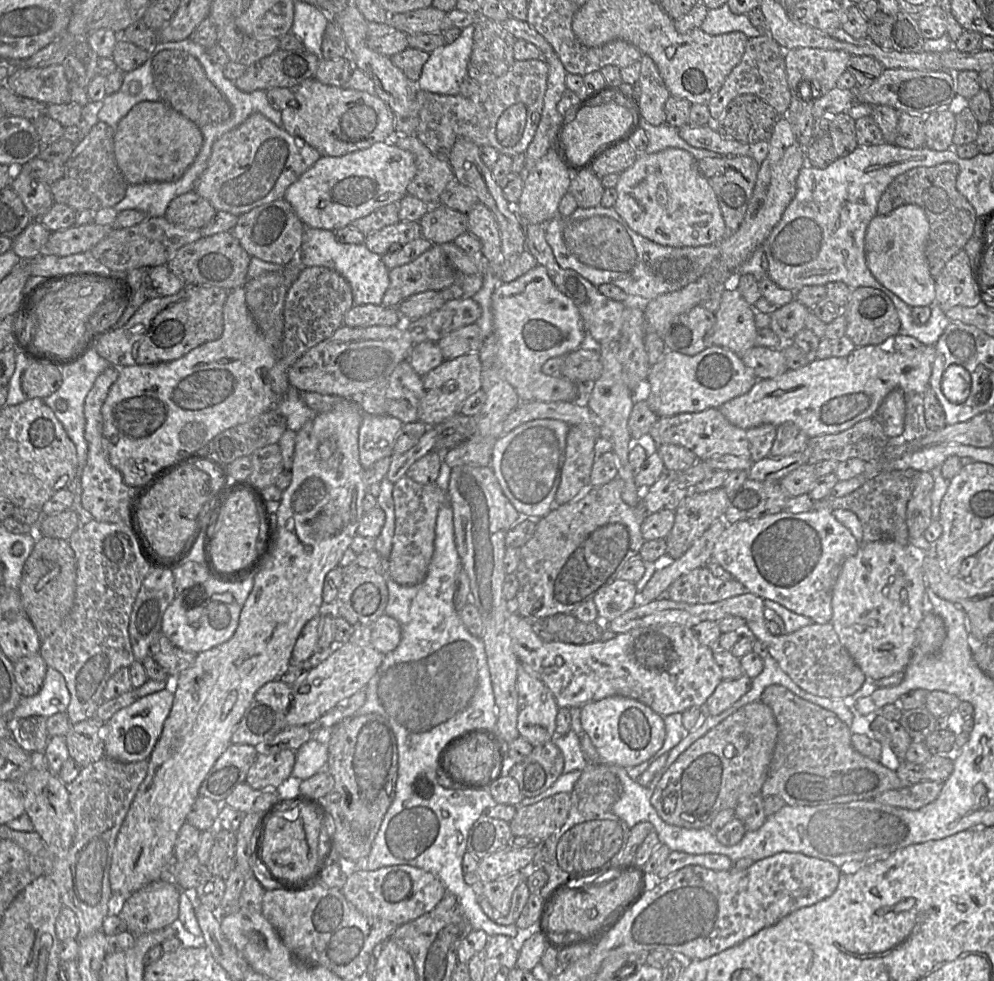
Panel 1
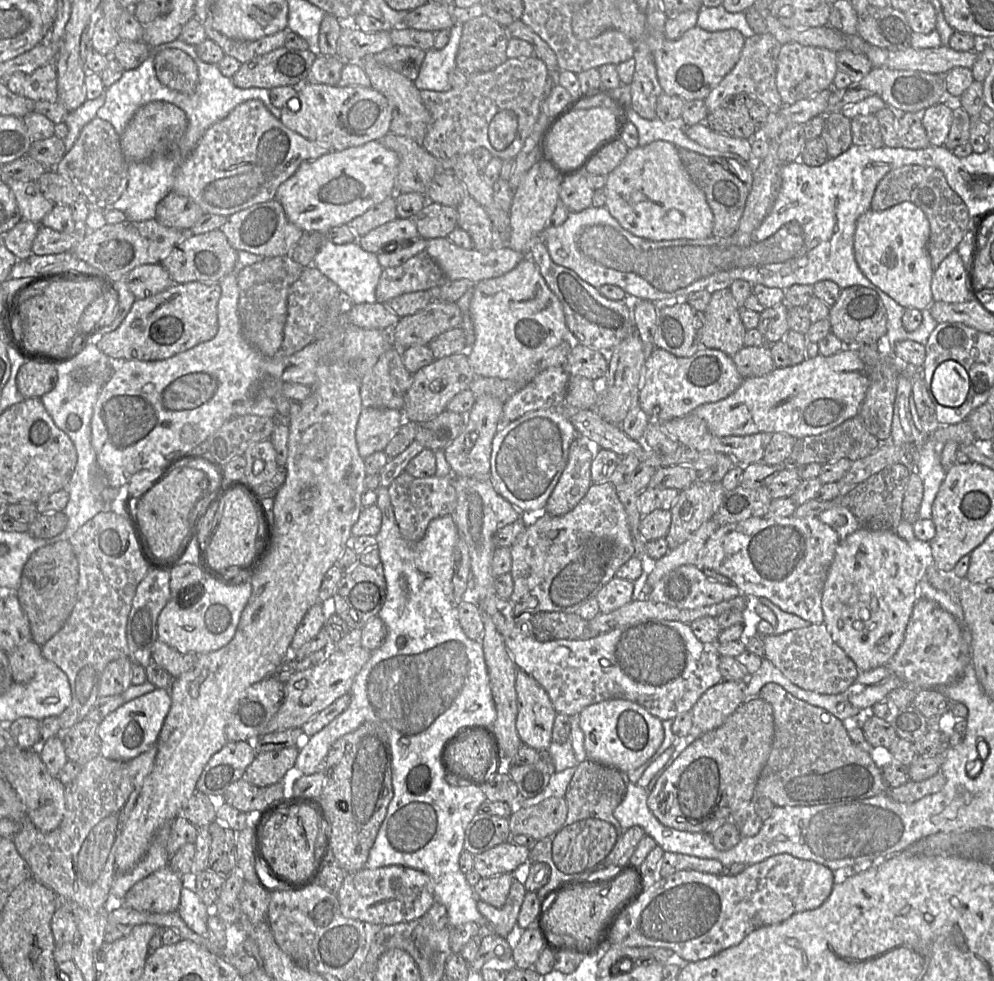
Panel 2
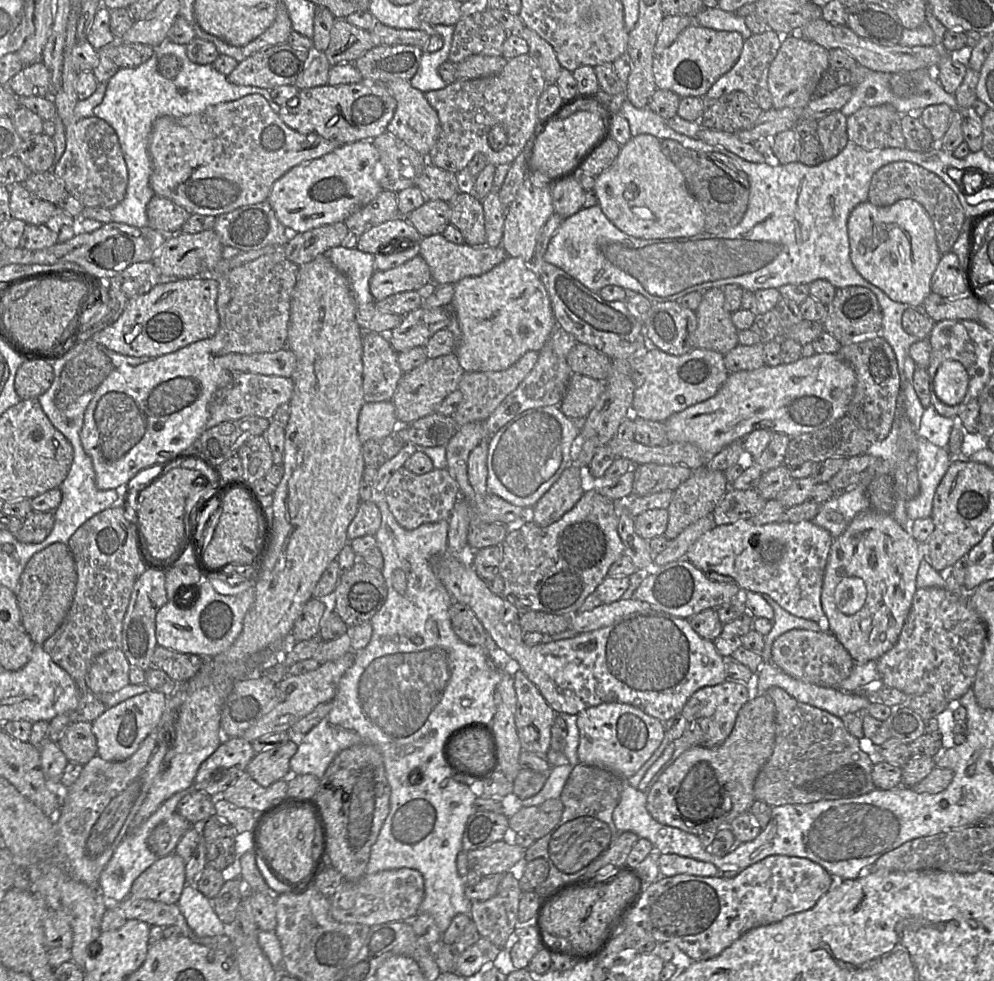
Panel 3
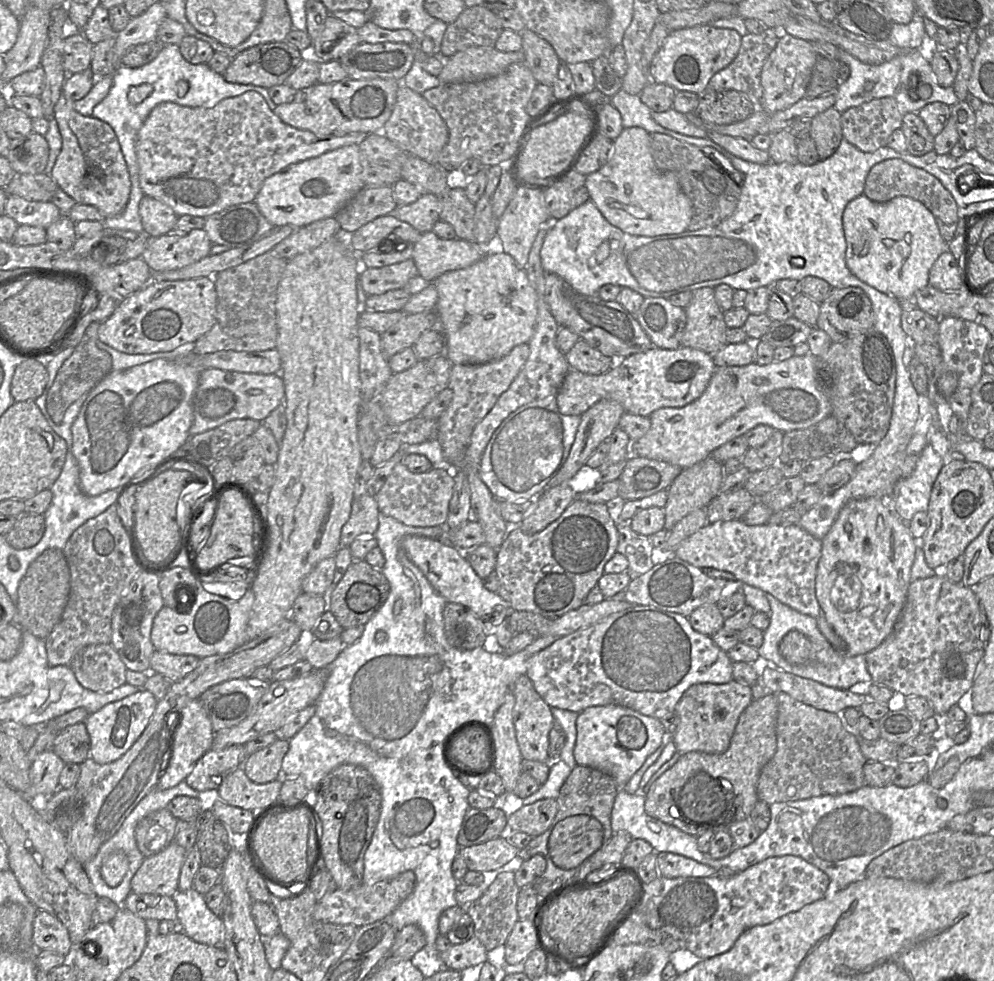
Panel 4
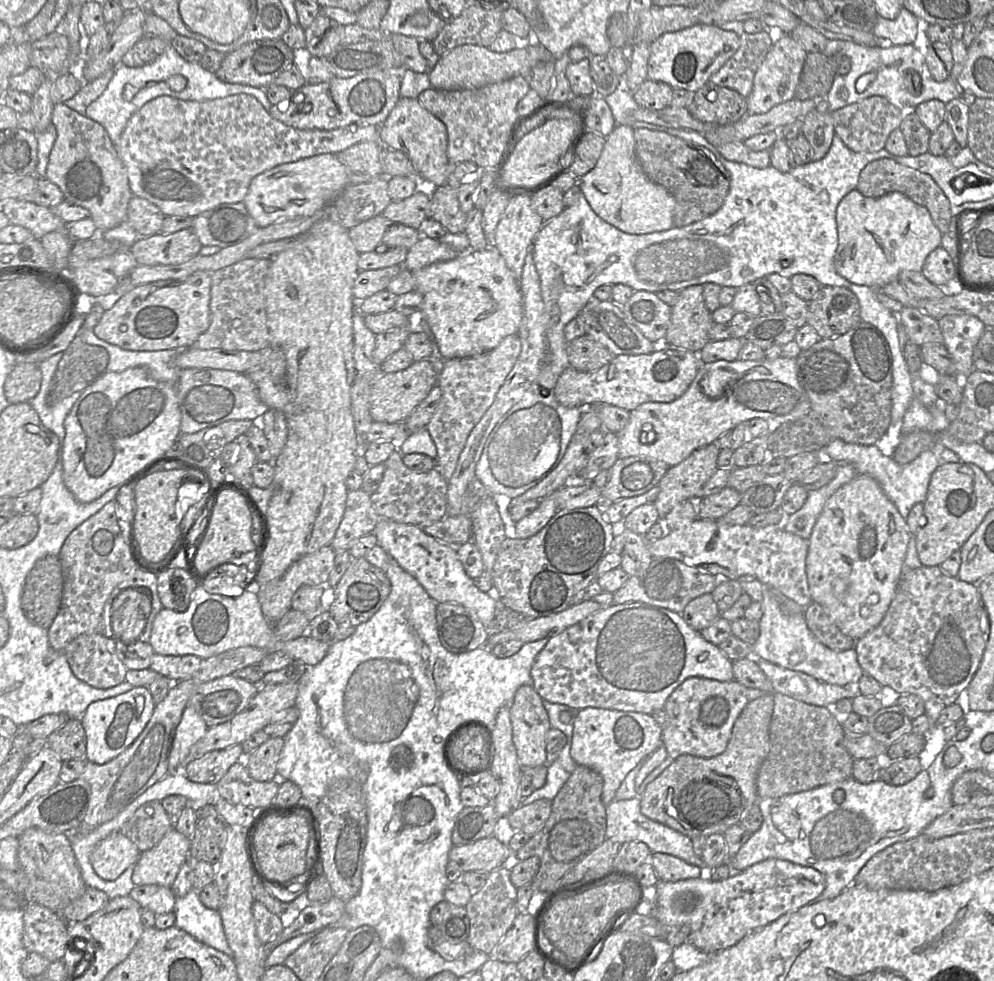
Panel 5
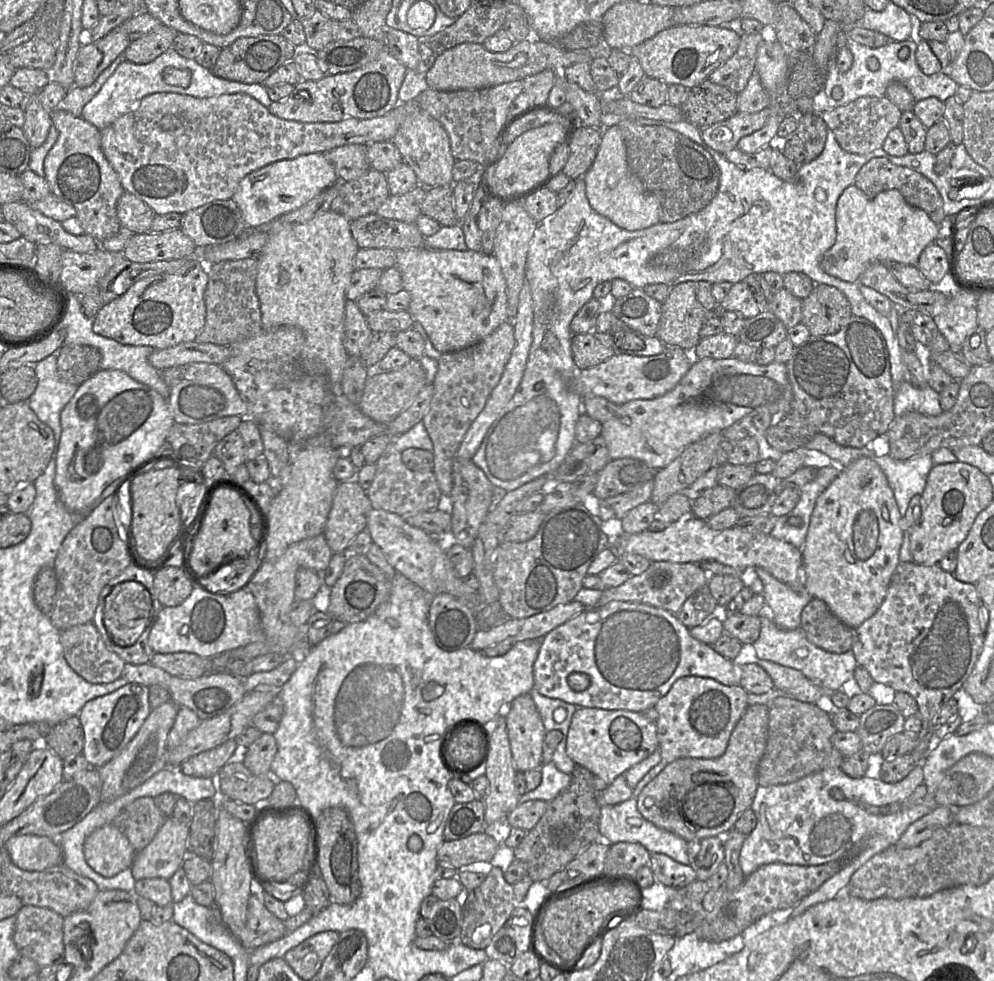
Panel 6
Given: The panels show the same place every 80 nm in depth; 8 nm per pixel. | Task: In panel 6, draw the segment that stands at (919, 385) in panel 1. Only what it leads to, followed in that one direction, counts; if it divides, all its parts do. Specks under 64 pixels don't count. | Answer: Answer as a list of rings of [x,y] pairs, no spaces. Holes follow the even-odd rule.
[[[735,358],[702,359],[691,365],[688,372],[669,392],[654,399],[633,400],[617,407],[614,417],[602,423],[600,436],[604,439],[611,460],[634,458],[654,470],[668,466],[690,444],[707,435],[722,432],[746,415],[768,413],[773,421],[791,412],[793,398],[786,366],[773,362],[765,366],[744,363]]]

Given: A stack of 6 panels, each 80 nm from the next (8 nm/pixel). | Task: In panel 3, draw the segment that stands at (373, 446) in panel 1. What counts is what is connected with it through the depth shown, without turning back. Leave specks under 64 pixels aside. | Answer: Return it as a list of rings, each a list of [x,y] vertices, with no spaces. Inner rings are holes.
[[[391,401],[365,402],[361,407],[358,417],[358,438],[361,443],[367,440],[380,442],[386,436],[394,432],[399,426],[396,417],[395,407]]]

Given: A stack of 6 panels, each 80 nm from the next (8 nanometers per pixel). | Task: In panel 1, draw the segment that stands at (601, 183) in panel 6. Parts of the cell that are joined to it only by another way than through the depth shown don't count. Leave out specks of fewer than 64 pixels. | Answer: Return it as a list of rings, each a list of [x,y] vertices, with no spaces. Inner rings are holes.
[[[669,147],[655,153],[640,153],[636,161],[620,173],[616,185],[616,211],[638,234],[661,245],[684,247],[719,243],[725,235],[725,222],[717,196],[700,173],[698,160],[688,151]]]

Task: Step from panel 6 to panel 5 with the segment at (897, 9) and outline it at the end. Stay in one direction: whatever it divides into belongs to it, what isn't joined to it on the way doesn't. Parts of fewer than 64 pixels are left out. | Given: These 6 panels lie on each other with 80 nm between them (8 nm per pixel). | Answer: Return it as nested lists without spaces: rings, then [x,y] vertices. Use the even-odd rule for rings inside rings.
[[[902,7],[895,19],[879,15],[873,34],[882,42],[891,45],[913,44],[917,37],[920,19],[911,11]]]

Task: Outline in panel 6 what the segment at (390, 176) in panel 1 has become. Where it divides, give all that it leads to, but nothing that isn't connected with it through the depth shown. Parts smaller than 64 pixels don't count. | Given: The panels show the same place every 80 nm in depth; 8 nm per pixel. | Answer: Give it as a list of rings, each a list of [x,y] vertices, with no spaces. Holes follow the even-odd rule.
[[[323,153],[300,155],[270,163],[246,175],[232,197],[248,228],[262,228],[278,217],[305,205],[338,182],[333,165]]]

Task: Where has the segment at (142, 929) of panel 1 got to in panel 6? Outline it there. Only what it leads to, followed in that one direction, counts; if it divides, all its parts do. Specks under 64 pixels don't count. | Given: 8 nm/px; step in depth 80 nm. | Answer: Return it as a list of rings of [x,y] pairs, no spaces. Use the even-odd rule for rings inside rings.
[[[172,816],[165,819],[151,842],[137,852],[131,865],[135,881],[150,878],[170,880],[188,855],[190,825]]]

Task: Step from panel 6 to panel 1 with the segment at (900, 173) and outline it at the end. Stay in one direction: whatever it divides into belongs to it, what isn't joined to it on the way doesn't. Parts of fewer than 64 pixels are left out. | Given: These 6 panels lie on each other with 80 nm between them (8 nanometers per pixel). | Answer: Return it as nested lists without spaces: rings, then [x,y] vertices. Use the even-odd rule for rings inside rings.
[[[945,162],[933,167],[915,167],[897,176],[883,192],[877,213],[888,215],[904,204],[916,204],[926,213],[930,232],[926,246],[926,257],[930,274],[937,279],[945,265],[958,252],[964,249],[974,233],[977,215],[972,204],[956,187],[959,166]]]

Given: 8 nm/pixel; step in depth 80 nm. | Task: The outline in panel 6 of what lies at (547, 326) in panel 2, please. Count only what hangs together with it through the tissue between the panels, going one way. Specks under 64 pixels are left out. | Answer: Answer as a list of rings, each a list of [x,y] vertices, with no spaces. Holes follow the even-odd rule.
[[[416,247],[396,250],[396,267],[401,272],[403,288],[411,296],[408,311],[425,329],[433,346],[442,354],[469,347],[490,335],[502,323],[510,322],[506,281],[496,257],[482,251],[440,250]]]

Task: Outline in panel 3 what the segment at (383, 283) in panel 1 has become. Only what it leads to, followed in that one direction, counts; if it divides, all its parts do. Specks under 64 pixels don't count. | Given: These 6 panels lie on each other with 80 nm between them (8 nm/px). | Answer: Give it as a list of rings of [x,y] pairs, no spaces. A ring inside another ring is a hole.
[[[350,235],[345,244],[328,249],[324,255],[347,277],[356,304],[372,304],[375,300],[369,281],[376,271],[374,255],[358,250],[356,239],[356,236]]]

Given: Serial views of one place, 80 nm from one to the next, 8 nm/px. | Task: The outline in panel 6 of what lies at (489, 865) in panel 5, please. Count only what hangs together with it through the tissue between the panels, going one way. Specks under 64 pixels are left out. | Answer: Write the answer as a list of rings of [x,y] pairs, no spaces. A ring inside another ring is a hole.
[[[485,832],[444,841],[437,851],[437,859],[441,865],[451,865],[455,869],[478,863],[490,863],[498,850],[496,840]]]

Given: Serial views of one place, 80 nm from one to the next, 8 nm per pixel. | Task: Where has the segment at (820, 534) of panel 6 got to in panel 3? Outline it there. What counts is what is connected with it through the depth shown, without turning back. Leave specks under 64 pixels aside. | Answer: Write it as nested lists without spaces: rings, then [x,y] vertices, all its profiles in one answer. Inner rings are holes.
[[[871,509],[859,513],[851,521],[846,530],[841,535],[833,539],[824,571],[821,590],[821,607],[825,615],[825,628],[827,627],[828,631],[830,631],[842,644],[842,646],[854,660],[854,663],[864,664],[871,660],[877,660],[896,644],[910,611],[913,597],[917,591],[916,578],[920,561],[921,553],[919,552],[919,544],[918,541],[912,536],[910,530],[900,526],[890,514],[877,512]]]

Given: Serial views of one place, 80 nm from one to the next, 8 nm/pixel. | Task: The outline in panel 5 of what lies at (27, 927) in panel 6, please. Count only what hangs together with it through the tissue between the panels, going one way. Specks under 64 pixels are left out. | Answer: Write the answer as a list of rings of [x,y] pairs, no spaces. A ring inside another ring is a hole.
[[[25,903],[23,907],[23,944],[30,953],[37,953],[51,963],[62,961],[70,947],[68,922],[61,914],[34,903]]]

